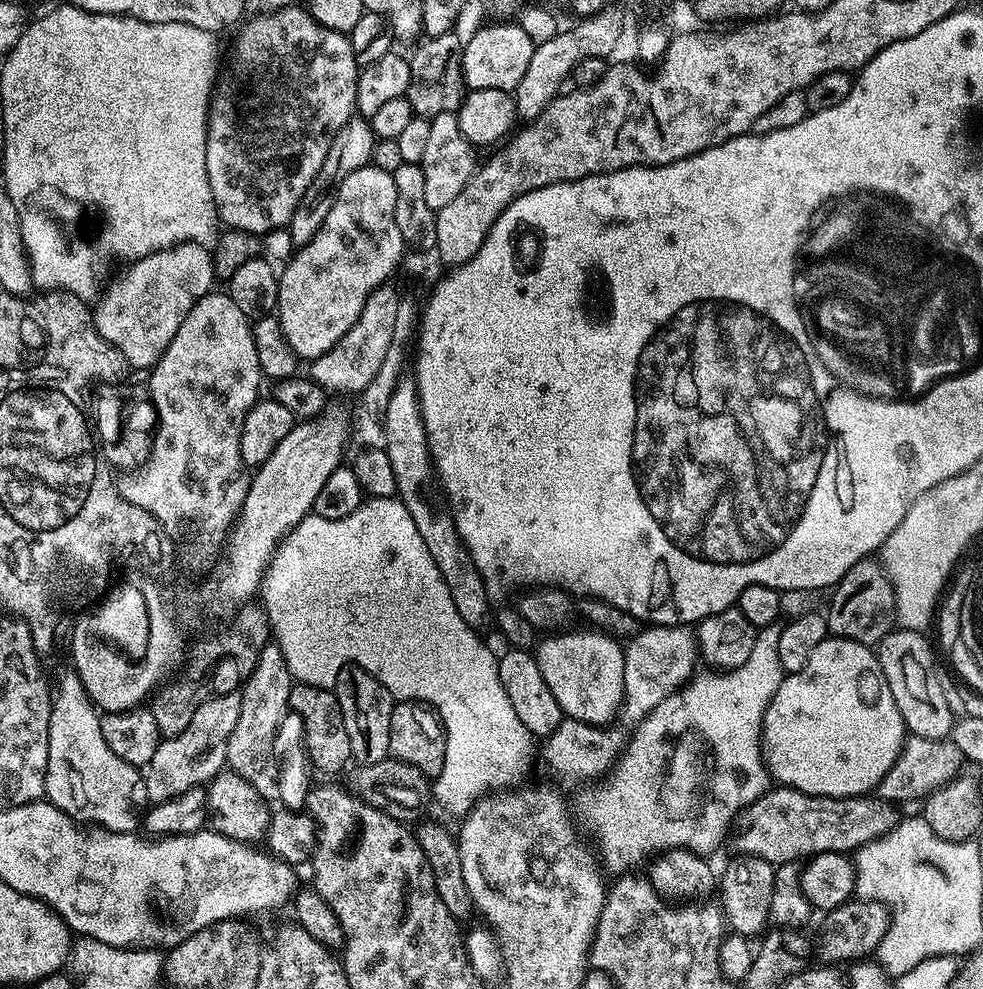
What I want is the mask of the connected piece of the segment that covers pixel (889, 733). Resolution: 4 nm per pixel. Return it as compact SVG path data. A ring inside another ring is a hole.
M829 635L806 658L806 666L797 672L789 672L784 681L778 686L774 698L764 715L764 734L762 737L762 751L764 767L768 775L777 785L785 788L797 788L811 796L864 796L871 790L877 789L890 766L900 757L900 750L904 746L906 729L904 719L894 702L894 694L890 694L890 682L886 682L886 674L882 674L879 655L869 645L859 644L856 641L844 640L841 637Z

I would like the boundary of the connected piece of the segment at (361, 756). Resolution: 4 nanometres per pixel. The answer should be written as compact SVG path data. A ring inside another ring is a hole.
M345 664L338 674L334 689L338 706L342 710L342 722L346 722L346 734L350 734L352 760L357 765L373 764L389 759L390 718L394 698L373 676L357 664Z

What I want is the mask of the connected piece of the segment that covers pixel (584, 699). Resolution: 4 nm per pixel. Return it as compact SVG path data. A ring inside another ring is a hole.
M568 630L563 634L552 634L541 639L534 649L538 670L550 686L550 694L558 698L558 706L565 717L581 720L583 724L608 726L608 723L622 712L624 702L624 648L613 637L600 630L576 632Z

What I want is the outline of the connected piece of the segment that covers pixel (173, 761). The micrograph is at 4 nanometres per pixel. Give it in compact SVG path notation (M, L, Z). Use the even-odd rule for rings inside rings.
M239 691L221 692L204 700L198 710L194 710L194 718L190 718L190 726L186 726L182 734L161 739L158 750L151 752L142 772L146 794L152 804L161 804L170 798L178 798L178 794L186 794L186 790L207 785L222 771L228 762L228 743L230 734L234 734L234 725L238 722L238 710L242 710Z

